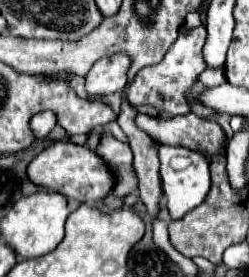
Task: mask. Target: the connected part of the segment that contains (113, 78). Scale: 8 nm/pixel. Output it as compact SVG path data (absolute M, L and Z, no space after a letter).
M126 54L100 58L86 74L86 92L90 96L108 96L120 92L126 84L128 64L130 60Z

